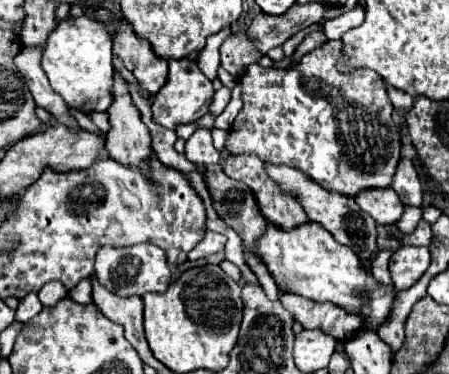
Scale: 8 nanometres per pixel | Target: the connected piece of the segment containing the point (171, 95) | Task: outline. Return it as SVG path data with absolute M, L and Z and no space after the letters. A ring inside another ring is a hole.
M170 60L168 62L170 74L168 82L162 86L162 90L152 98L152 120L168 130L174 130L178 124L190 124L202 118L208 112L208 106L212 104L214 88L212 82L200 72L194 60Z

